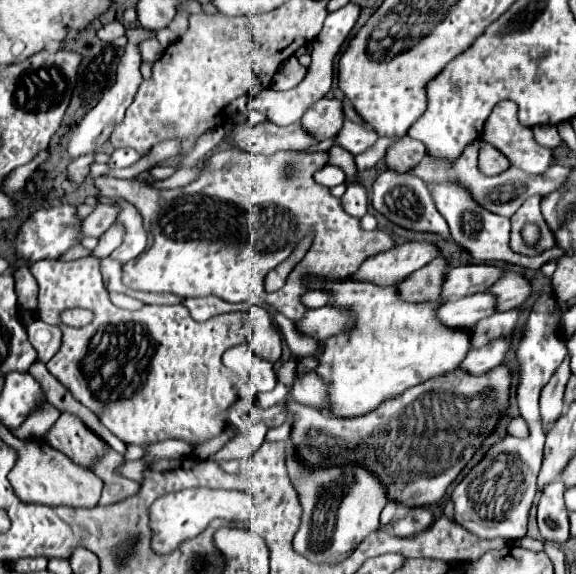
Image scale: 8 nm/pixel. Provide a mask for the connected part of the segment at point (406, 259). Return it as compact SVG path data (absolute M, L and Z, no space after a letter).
M407 241L407 243L397 245L381 255L369 257L359 267L359 271L353 273L353 279L371 281L377 285L401 283L407 275L421 269L435 257L439 257L439 249L435 243Z

